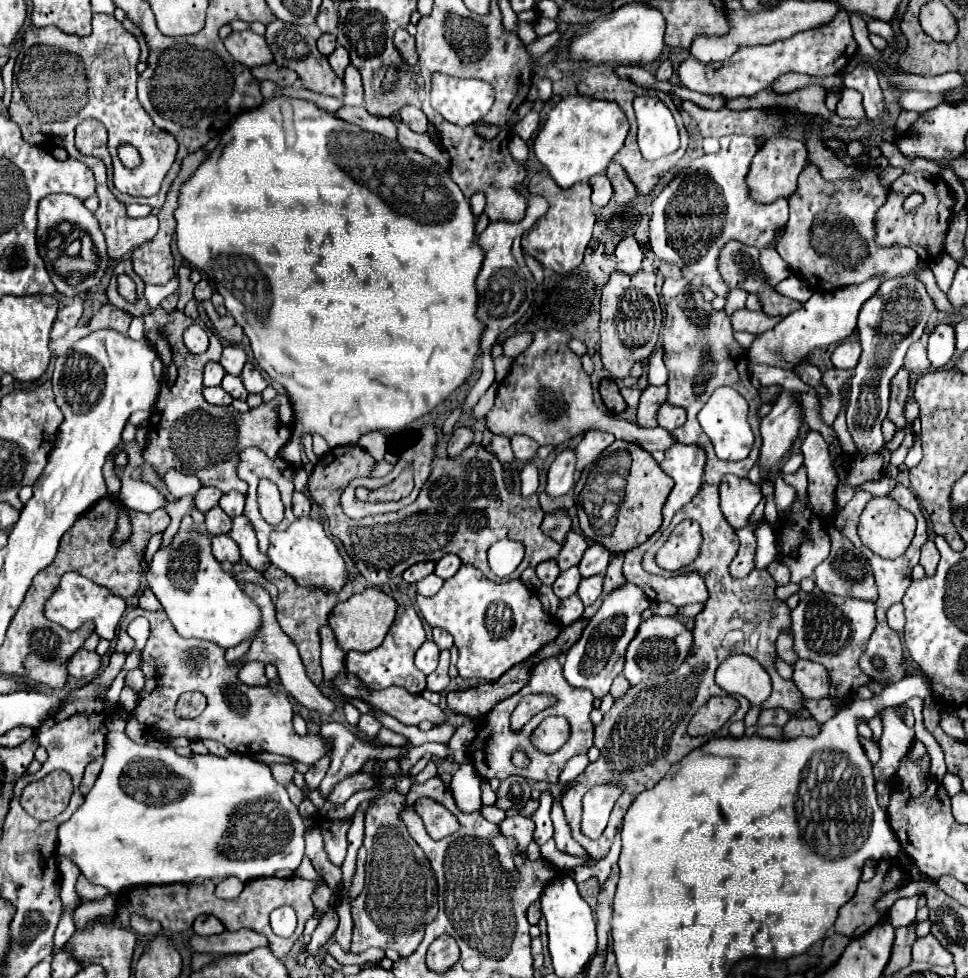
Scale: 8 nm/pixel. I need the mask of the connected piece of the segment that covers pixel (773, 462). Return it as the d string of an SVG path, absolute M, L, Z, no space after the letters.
M782 391L772 411L760 425L762 449L760 449L760 477L774 481L780 473L780 463L788 457L792 443L798 437L802 419L800 405L794 399L796 393Z

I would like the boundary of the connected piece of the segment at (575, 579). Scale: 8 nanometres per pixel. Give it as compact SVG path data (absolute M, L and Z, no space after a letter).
M572 567L572 569L564 571L564 573L560 573L560 577L556 579L556 583L552 585L556 597L566 599L566 597L574 595L576 589L578 589L578 585L580 585L580 579L582 579L582 577L580 577L580 573L578 573L578 567Z

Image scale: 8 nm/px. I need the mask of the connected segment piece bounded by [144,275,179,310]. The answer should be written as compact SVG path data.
M175 275L167 284L165 285L145 285L144 295L146 295L146 301L150 309L155 309L162 300L171 294L174 294L179 287L178 277Z

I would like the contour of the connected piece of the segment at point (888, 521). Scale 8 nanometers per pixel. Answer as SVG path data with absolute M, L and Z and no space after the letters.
M886 495L886 497L872 497L872 501L866 503L858 525L858 535L872 553L878 553L880 557L886 559L894 559L896 555L906 551L906 547L914 537L914 529L916 529L916 517L904 507L896 505L894 499Z

